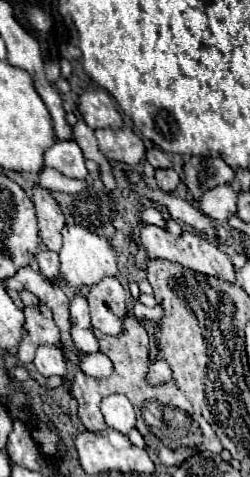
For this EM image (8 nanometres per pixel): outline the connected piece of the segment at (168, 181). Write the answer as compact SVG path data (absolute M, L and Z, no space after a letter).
M156 169L156 183L162 191L172 193L176 189L176 185L180 183L180 177L174 169Z

